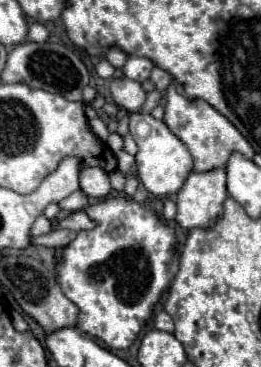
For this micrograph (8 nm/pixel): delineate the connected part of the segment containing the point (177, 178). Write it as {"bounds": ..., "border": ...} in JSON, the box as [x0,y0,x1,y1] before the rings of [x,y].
{"bounds":[130,114,192,196],"border":[[[130,114],[130,130],[136,130],[140,124],[148,124],[150,126],[150,134],[146,138],[134,136],[136,144],[138,144],[138,152],[136,152],[136,168],[138,168],[138,178],[142,180],[142,184],[146,186],[148,192],[152,192],[154,196],[168,196],[168,194],[176,194],[186,176],[192,172],[192,156],[186,148],[186,144],[170,132],[170,128],[164,124],[164,120],[156,120],[150,114]]]}

